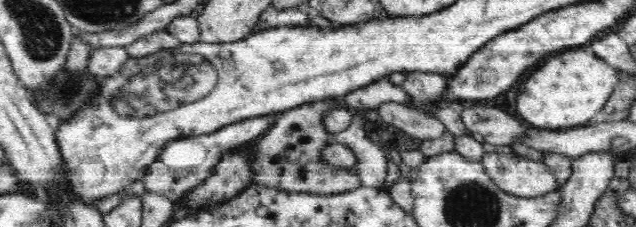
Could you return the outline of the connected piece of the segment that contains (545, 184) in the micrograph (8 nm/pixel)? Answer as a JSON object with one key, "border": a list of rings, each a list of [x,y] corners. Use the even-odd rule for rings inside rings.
{"border":[[[486,153],[481,162],[489,178],[510,195],[535,199],[557,189],[557,178],[545,162],[496,153]]]}

